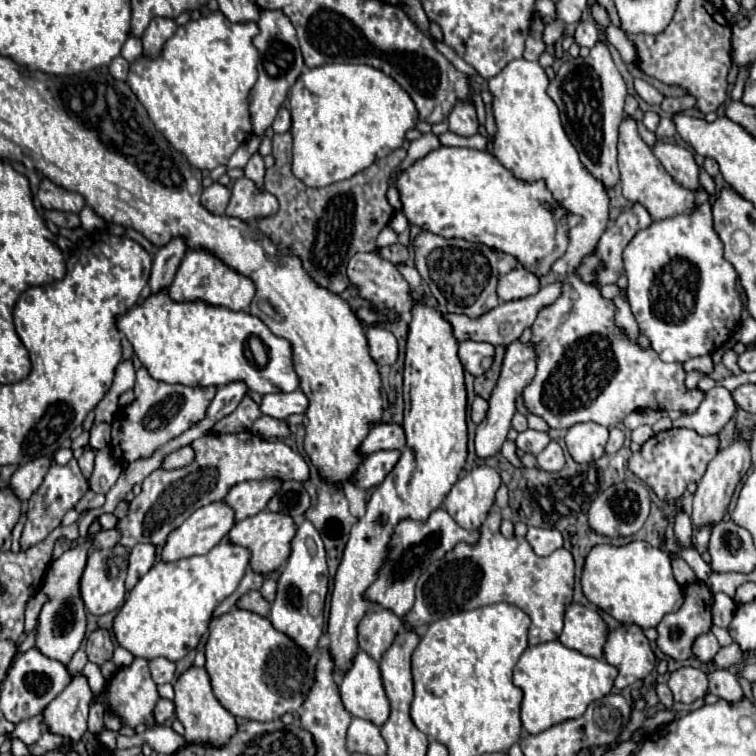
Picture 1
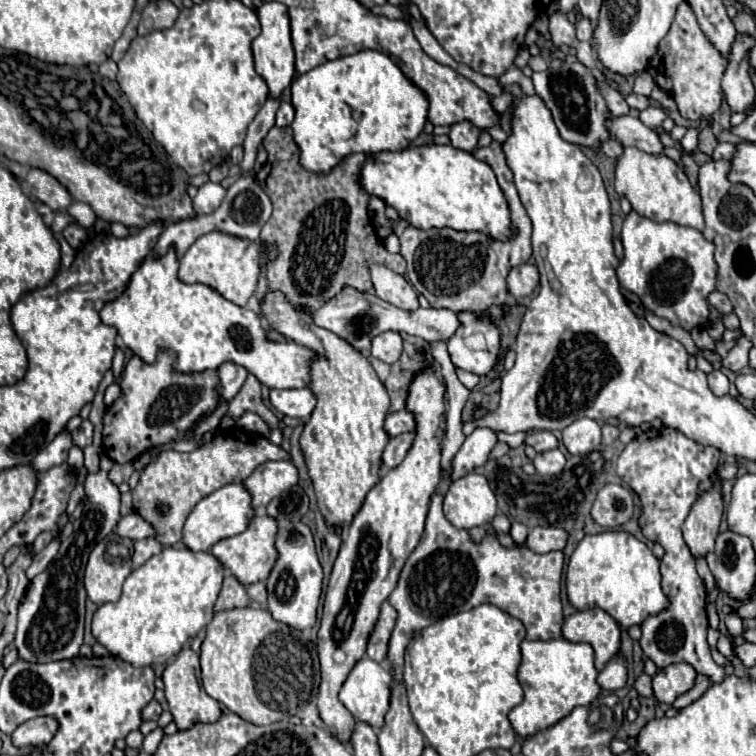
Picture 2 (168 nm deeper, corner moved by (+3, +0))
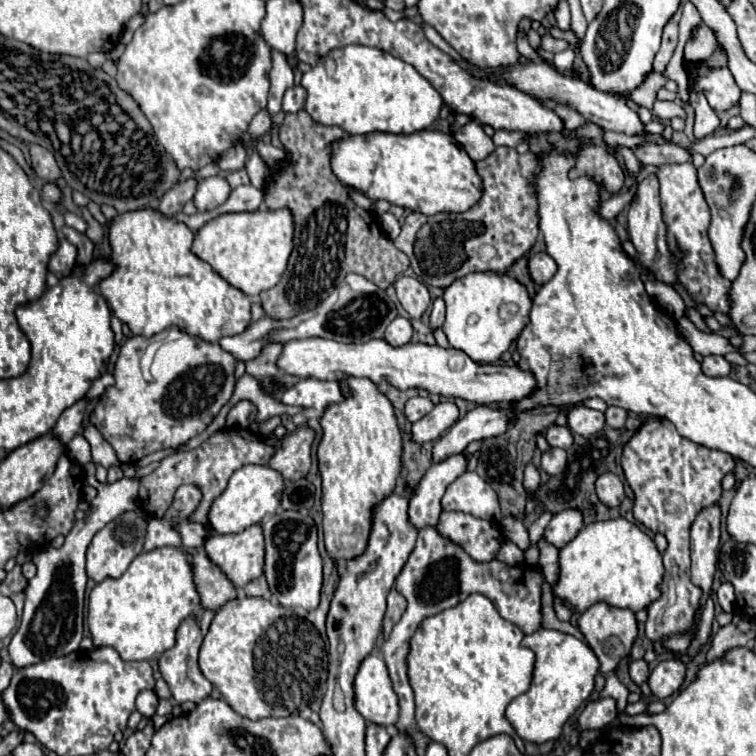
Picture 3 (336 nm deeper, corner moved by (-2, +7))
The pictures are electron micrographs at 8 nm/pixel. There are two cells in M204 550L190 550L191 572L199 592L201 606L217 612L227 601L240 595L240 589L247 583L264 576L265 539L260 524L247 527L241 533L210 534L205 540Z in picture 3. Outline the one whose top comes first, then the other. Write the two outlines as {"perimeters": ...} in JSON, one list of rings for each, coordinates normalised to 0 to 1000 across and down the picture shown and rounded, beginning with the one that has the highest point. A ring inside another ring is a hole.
{"perimeters":[[[[344,693],[327,697],[319,705],[311,706],[278,706],[276,712],[271,714],[270,728],[274,737],[283,747],[292,751],[298,758],[300,766],[308,771],[312,779],[319,779],[340,766],[340,763],[349,762],[349,737],[351,737],[351,713],[348,701]]],[[[269,726],[251,728],[249,733],[266,802],[287,810],[300,795],[307,795],[317,787],[316,779],[300,766],[291,750],[276,741]]]]}

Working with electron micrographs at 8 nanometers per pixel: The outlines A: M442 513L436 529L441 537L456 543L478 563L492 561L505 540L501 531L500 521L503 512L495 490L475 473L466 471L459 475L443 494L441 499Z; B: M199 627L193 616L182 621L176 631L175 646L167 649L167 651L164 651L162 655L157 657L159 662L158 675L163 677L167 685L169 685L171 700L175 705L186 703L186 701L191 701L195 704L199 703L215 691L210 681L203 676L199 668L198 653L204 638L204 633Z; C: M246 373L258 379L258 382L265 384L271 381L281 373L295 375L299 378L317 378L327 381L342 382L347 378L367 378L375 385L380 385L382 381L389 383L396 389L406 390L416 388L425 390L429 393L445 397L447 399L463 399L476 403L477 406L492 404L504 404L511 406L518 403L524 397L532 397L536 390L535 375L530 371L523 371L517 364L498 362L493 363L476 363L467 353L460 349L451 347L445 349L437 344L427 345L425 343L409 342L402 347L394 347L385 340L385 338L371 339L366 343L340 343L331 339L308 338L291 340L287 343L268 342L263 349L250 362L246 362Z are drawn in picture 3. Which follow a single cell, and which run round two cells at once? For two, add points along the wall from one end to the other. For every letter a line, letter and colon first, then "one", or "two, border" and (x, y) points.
A: two, border (442, 510), (467, 512), (481, 518), (492, 519), (499, 524)
B: one
C: two, border (284, 343), (276, 360), (276, 364), (281, 372)

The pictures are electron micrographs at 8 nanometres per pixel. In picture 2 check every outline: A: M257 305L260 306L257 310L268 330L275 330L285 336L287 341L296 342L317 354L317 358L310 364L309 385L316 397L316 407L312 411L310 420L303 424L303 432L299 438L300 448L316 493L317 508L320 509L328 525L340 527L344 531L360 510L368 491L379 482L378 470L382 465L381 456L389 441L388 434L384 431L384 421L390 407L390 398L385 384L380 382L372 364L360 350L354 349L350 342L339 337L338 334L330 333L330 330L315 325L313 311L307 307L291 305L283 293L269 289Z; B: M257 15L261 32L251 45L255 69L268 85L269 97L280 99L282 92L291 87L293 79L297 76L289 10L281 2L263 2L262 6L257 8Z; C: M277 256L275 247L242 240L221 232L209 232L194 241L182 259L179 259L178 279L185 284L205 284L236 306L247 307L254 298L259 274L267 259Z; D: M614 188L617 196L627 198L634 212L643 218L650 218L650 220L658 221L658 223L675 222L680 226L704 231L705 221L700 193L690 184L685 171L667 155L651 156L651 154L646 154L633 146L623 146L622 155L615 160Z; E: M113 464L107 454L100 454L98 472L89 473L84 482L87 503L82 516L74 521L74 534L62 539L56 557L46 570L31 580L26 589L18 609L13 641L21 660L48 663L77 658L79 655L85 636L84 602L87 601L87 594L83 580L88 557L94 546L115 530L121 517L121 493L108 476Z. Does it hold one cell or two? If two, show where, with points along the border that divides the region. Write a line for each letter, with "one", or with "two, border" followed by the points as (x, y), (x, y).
A: one
B: one
C: one
D: one
E: one

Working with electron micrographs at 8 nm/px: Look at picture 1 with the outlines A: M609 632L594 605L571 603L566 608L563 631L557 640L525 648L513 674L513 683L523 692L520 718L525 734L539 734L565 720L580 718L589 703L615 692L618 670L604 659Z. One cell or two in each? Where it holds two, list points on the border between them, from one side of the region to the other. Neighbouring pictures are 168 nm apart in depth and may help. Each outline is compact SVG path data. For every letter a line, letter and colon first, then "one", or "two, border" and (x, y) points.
A: two, border (558, 640), (571, 648), (603, 659)

